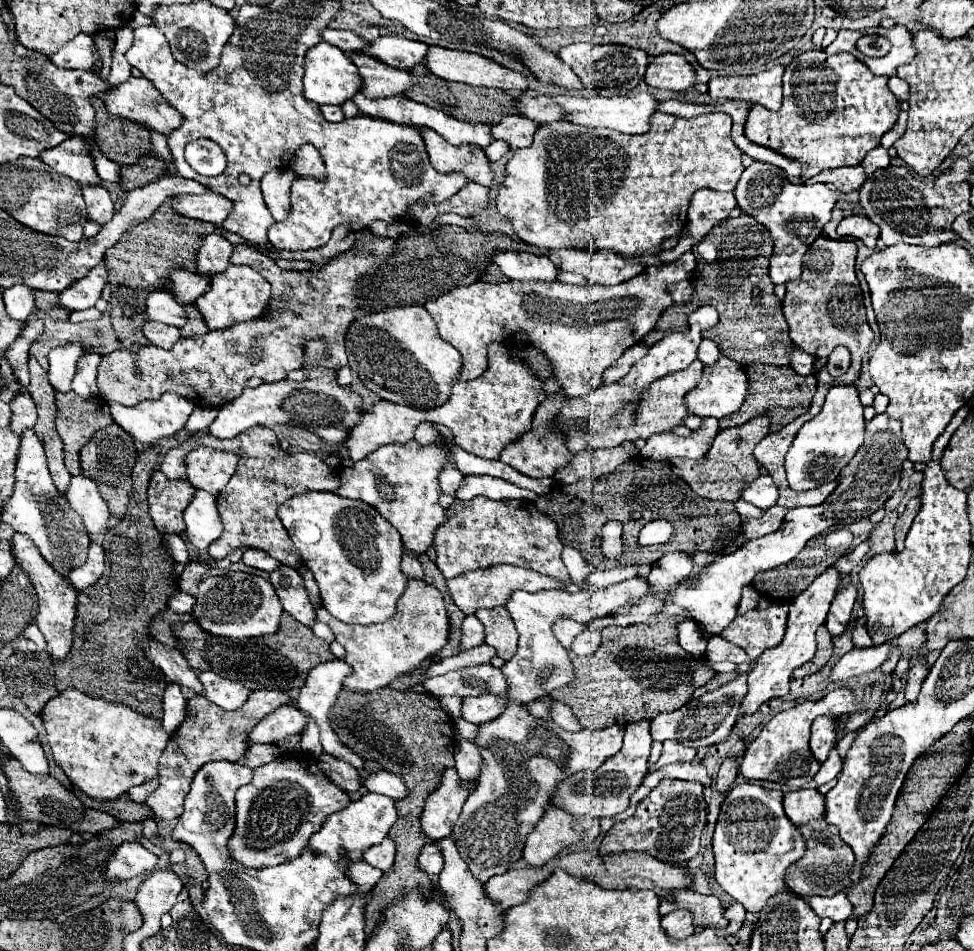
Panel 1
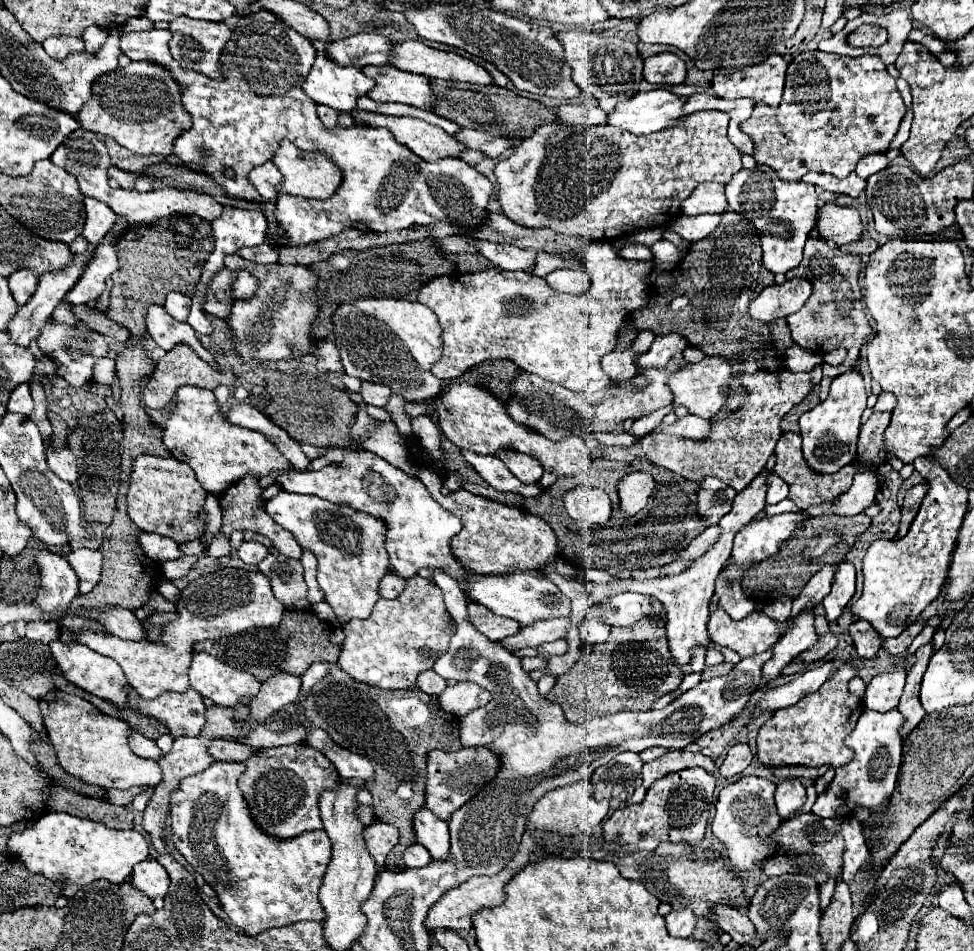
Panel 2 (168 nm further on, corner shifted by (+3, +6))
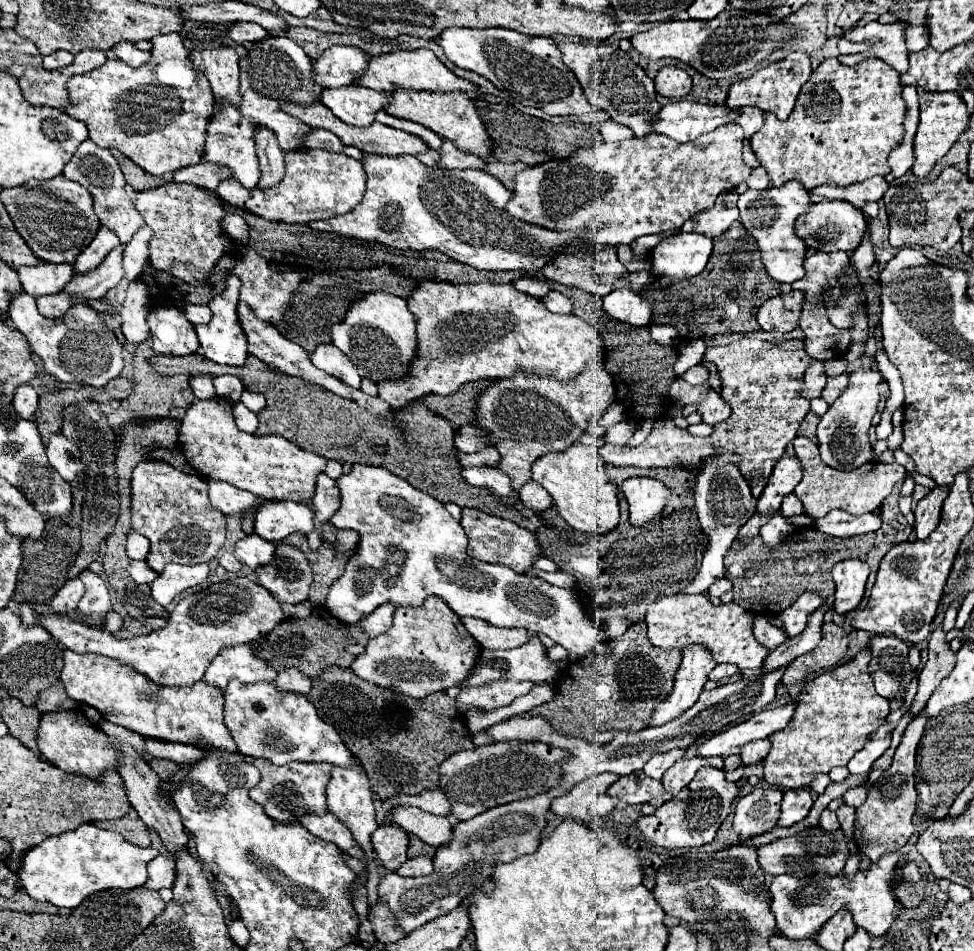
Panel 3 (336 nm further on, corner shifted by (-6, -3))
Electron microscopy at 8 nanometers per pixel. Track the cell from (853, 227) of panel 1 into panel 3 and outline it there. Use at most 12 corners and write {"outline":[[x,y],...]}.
{"outline":[[823,199],[795,221],[809,249],[853,251],[865,215],[847,201]]}

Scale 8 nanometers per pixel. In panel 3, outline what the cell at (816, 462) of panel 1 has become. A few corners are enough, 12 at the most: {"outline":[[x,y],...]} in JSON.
{"outline":[[853,371],[817,425],[821,459],[851,471],[873,459],[867,433],[883,377]]}

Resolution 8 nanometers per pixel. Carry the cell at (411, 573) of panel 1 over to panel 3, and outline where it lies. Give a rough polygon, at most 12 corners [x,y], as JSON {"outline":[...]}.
{"outline":[[381,605],[357,627],[367,639],[383,635],[393,621],[395,607]]}

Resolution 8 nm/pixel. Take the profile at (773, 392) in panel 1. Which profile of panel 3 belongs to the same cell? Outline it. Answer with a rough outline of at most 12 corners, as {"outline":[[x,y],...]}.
{"outline":[[809,413],[799,427],[799,435],[815,441],[819,415]]}

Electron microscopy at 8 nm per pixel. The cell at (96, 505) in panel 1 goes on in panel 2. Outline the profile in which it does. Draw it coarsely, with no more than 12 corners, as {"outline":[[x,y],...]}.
{"outline":[[68,448],[46,450],[48,466],[70,484],[80,478],[74,454]]}

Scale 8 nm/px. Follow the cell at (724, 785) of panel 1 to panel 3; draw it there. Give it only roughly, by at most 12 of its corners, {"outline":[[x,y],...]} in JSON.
{"outline":[[769,739],[751,741],[741,747],[743,765],[755,765],[767,757]]}

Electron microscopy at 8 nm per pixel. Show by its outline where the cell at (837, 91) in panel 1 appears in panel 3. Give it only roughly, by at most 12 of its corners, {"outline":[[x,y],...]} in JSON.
{"outline":[[825,59],[751,147],[807,191],[887,175],[899,73]]}

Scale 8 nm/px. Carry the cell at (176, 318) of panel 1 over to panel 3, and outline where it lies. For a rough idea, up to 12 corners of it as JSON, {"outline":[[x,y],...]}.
{"outline":[[187,305],[185,317],[193,325],[211,321],[207,305]]}

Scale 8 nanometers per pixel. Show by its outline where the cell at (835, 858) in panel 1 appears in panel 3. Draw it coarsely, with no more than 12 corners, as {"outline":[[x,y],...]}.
{"outline":[[811,827],[757,849],[771,875],[839,873],[843,833]]}

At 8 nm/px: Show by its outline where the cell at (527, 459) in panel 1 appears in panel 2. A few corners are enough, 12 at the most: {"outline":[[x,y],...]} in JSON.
{"outline":[[518,450],[496,454],[524,484],[538,482],[542,464]]}

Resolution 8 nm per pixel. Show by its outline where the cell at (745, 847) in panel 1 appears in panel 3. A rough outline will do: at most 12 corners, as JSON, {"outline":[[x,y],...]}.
{"outline":[[755,787],[737,803],[741,839],[777,825],[781,789]]}

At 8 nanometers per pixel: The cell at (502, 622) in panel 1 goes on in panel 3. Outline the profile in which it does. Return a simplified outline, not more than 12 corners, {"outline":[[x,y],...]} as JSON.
{"outline":[[465,617],[465,629],[485,649],[515,649],[527,629],[501,629]]}

